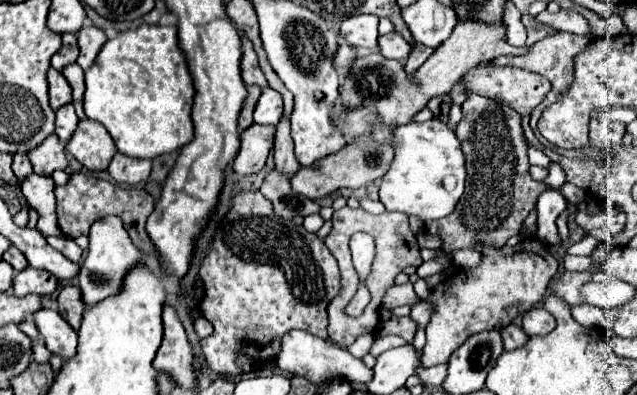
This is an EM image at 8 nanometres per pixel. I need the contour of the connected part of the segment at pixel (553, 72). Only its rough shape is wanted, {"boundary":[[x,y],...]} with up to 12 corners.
{"boundary":[[555,32],[523,56],[499,56],[517,66],[549,80],[555,103],[573,82],[575,56],[591,36]]}

